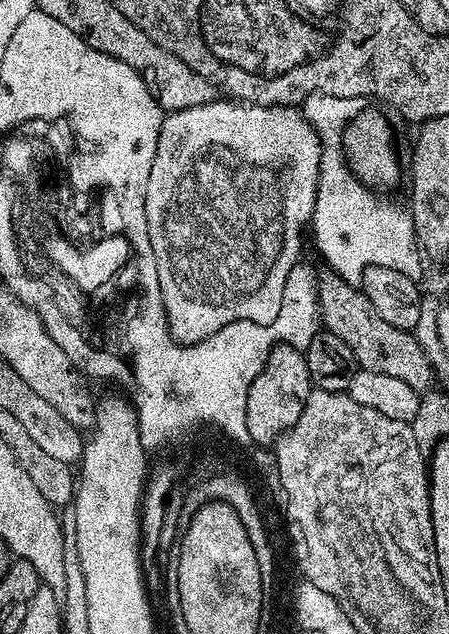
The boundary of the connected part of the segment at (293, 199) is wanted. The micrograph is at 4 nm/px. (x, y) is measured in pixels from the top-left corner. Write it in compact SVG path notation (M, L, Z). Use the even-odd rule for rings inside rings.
M217 98L210 104L202 104L201 106L193 106L192 108L176 108L168 111L162 117L159 126L159 137L157 138L157 154L153 158L153 170L149 170L149 186L145 190L145 222L148 226L149 242L155 251L155 261L157 262L157 270L155 273L159 275L159 297L163 299L163 313L167 315L167 331L171 333L172 340L180 344L200 344L203 340L208 340L213 334L217 334L217 330L221 330L225 326L229 326L229 322L237 322L238 320L248 320L249 322L257 322L258 324L272 324L277 318L277 314L281 310L281 298L285 294L285 282L289 278L289 274L300 263L299 246L303 242L302 232L305 232L305 226L310 225L311 215L315 209L315 191L317 190L317 178L319 177L319 157L321 155L321 136L315 131L315 125L308 122L302 111L295 106L287 106L282 109L283 112L283 152L287 156L292 156L291 168L283 168L278 172L267 159L275 152L275 139L279 136L279 120L275 117L276 109L266 104L249 104L246 102L232 102L227 98Z

